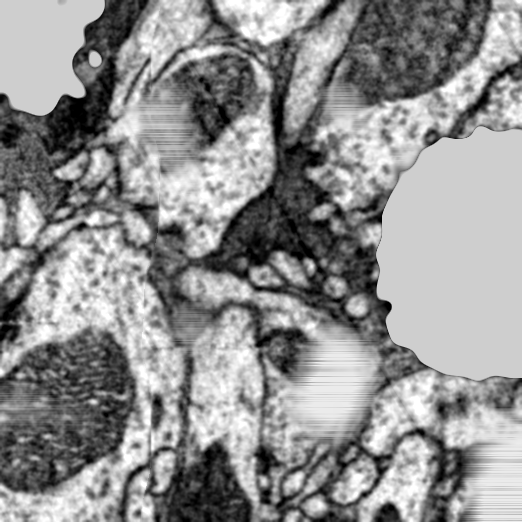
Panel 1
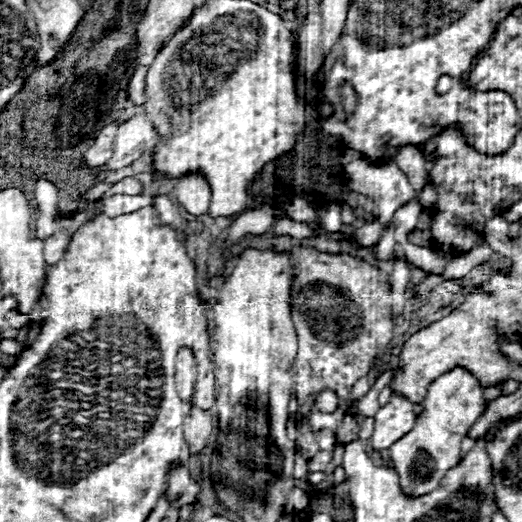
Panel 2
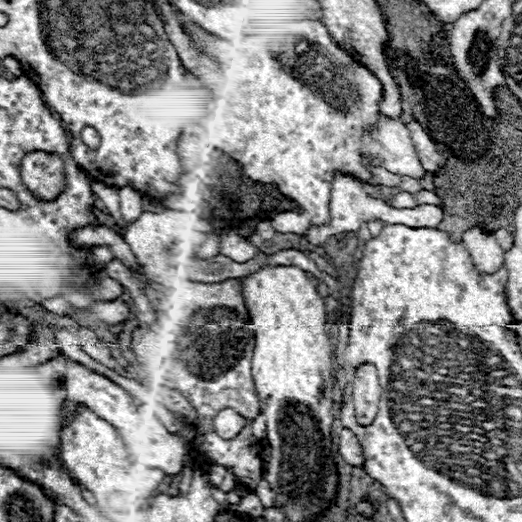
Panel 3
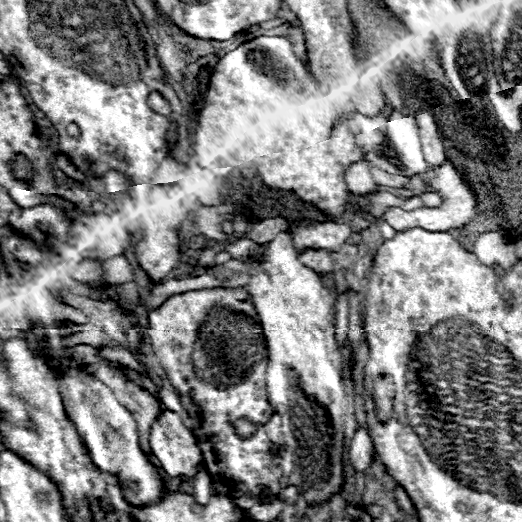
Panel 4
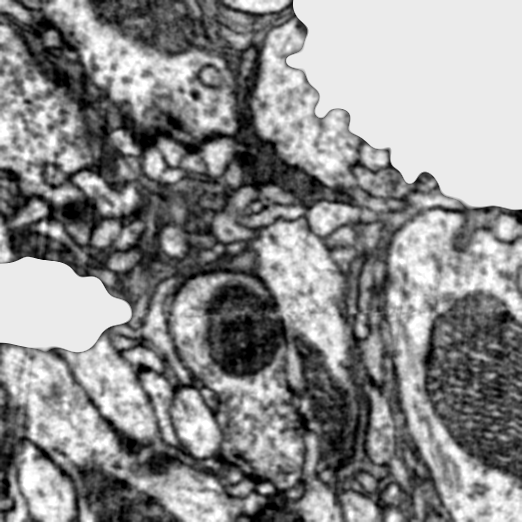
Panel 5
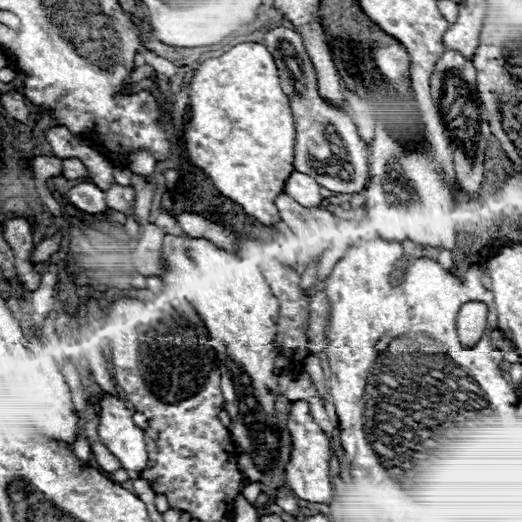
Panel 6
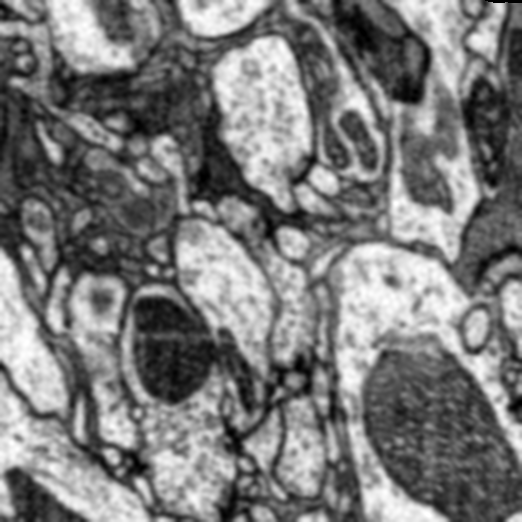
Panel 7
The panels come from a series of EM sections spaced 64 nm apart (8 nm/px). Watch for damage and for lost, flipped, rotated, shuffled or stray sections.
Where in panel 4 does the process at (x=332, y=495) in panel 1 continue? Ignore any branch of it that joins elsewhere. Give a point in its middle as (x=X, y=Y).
(x=179, y=452)

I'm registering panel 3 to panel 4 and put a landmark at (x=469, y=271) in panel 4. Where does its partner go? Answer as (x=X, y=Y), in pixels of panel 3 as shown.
(x=452, y=266)

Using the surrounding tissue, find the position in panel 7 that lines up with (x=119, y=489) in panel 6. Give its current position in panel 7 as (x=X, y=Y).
(x=118, y=483)

